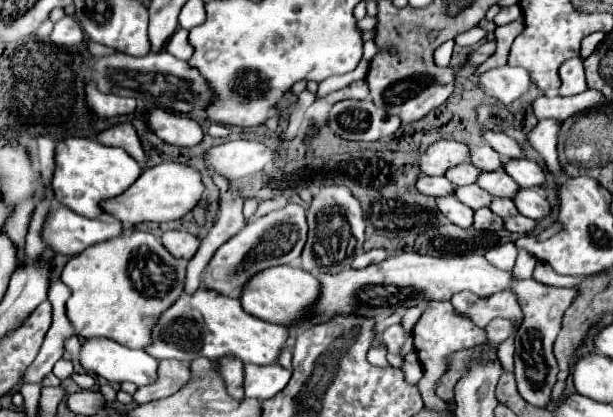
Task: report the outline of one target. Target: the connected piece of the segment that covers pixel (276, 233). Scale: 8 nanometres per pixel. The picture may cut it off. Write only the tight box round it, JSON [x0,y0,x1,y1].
[203,202,307,296]

